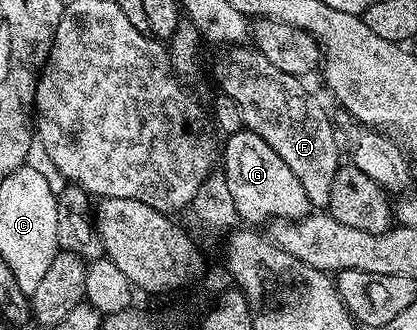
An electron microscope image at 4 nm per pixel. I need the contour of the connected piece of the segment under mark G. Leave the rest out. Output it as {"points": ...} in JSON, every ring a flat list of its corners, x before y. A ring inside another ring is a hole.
{"points":[[243,129,228,135,223,142,223,173,227,192,235,199,238,219,245,224,268,224,274,220,295,222,311,213,311,205,303,185,291,172,286,161,260,139,255,132]]}

